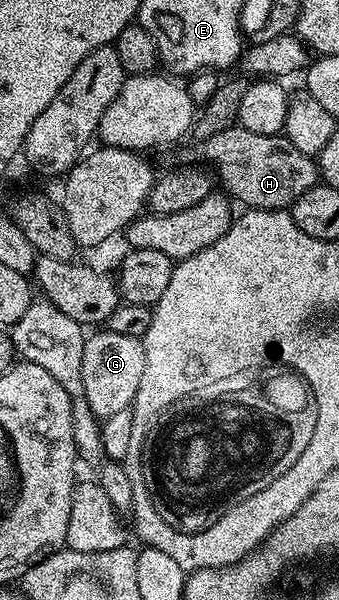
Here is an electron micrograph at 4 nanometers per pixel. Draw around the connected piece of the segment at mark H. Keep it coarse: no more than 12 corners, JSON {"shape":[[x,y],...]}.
{"shape":[[235,127],[197,142],[242,207],[289,210],[320,181],[284,135]]}

